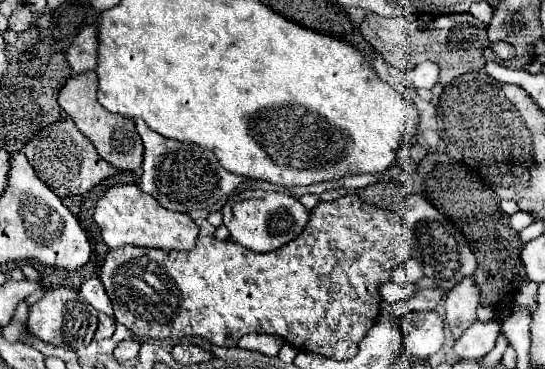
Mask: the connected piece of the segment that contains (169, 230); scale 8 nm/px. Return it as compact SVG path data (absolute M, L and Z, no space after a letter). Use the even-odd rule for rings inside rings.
M136 185L110 187L104 193L104 197L96 203L94 221L98 223L102 239L110 249L118 249L122 245L134 245L134 247L190 251L194 249L198 237L198 225L190 219L190 215L162 209L158 201L154 201L154 197L142 193Z

